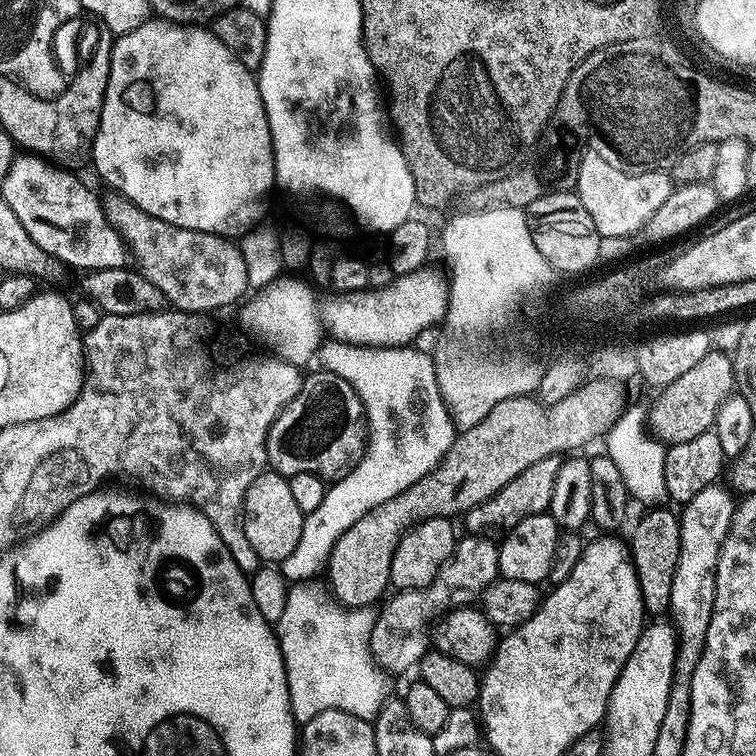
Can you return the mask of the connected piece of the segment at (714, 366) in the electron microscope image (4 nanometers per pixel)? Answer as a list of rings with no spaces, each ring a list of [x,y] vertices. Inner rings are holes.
[[[709,351],[708,356],[686,370],[682,378],[674,378],[674,382],[659,389],[657,396],[660,397],[646,412],[646,424],[651,435],[665,446],[698,438],[698,434],[709,431],[715,425],[718,407],[733,388],[731,359],[722,351]]]

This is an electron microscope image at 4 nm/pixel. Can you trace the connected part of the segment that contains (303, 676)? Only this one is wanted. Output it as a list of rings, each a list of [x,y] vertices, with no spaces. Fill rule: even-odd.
[[[320,578],[297,580],[288,588],[285,610],[282,611],[280,620],[274,624],[274,631],[280,641],[292,715],[296,717],[297,723],[308,723],[310,718],[322,714],[322,710],[342,710],[346,714],[354,714],[372,722],[390,699],[389,673],[377,664],[369,644],[372,626],[377,619],[377,613],[372,611],[371,607],[355,610],[345,608],[330,591],[329,585]]]

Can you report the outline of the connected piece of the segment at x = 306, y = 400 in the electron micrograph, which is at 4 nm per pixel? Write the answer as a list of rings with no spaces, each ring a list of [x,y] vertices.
[[[315,370],[303,377],[298,394],[276,416],[264,445],[268,468],[282,476],[314,474],[326,482],[341,480],[356,468],[366,447],[364,407],[350,382],[338,374]]]

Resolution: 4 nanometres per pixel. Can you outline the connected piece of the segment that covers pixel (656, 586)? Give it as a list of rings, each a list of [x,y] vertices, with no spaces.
[[[656,506],[651,510],[645,511],[648,512],[640,521],[636,524],[636,529],[632,532],[632,540],[630,539],[630,547],[632,549],[632,564],[636,568],[636,577],[638,578],[638,586],[640,587],[640,593],[642,594],[642,602],[644,603],[644,611],[649,617],[660,618],[660,616],[667,613],[670,609],[670,590],[674,590],[674,570],[678,570],[678,554],[680,553],[680,517],[674,511],[671,512],[671,507],[668,506]]]

